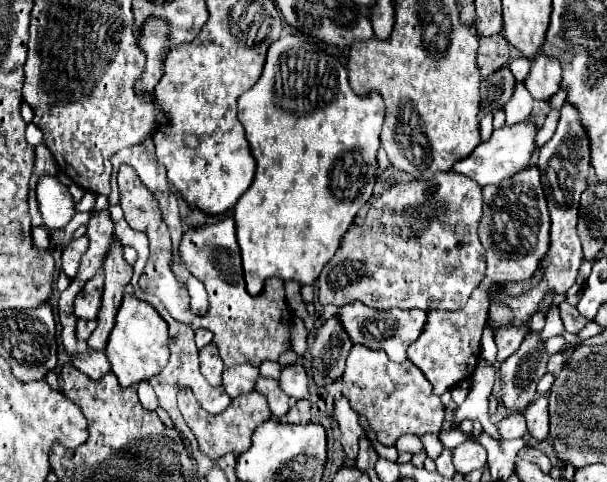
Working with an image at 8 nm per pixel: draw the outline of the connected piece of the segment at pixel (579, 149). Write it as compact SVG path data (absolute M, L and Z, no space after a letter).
M565 102L561 108L561 118L559 118L555 136L539 152L539 170L541 170L549 212L551 212L551 248L543 258L543 264L547 264L547 280L539 284L539 288L533 288L531 292L527 292L523 300L511 300L511 308L517 322L521 322L523 318L535 312L547 288L555 288L557 294L567 292L575 284L579 266L583 262L581 242L579 242L575 224L577 224L579 196L587 188L587 176L591 172L591 142L585 126L579 122L579 110L569 102Z

